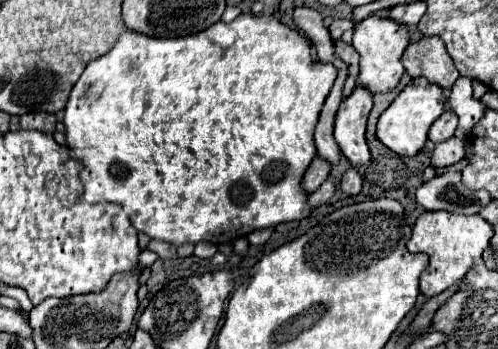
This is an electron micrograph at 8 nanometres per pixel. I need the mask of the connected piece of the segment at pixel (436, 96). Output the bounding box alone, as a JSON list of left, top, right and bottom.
[376,78,444,156]

